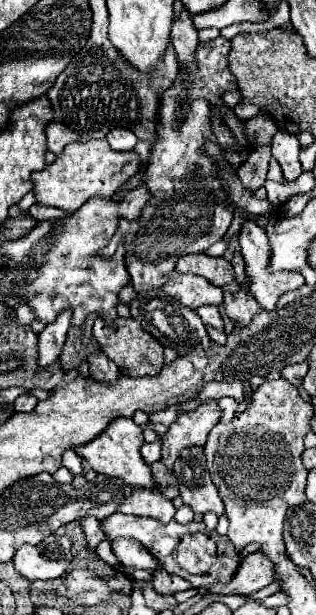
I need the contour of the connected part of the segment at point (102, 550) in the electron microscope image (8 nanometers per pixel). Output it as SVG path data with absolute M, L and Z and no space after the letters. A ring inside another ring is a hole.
M104 539L102 543L98 543L98 547L96 547L96 553L108 563L108 565L112 565L112 567L120 567L120 561L116 559L116 555L112 553L112 547L110 547L110 543Z

